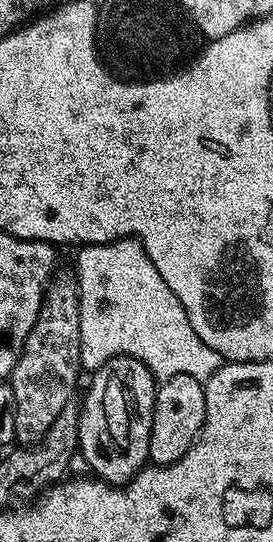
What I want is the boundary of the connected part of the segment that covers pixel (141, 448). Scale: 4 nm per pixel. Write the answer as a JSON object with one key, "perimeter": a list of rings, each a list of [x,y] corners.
{"perimeter":[[[113,356],[99,368],[93,369],[91,376],[94,377],[90,380],[90,389],[87,390],[86,397],[81,397],[78,410],[78,452],[81,459],[88,462],[91,473],[97,479],[106,484],[121,486],[147,467],[156,381],[144,364],[131,356]]]}

